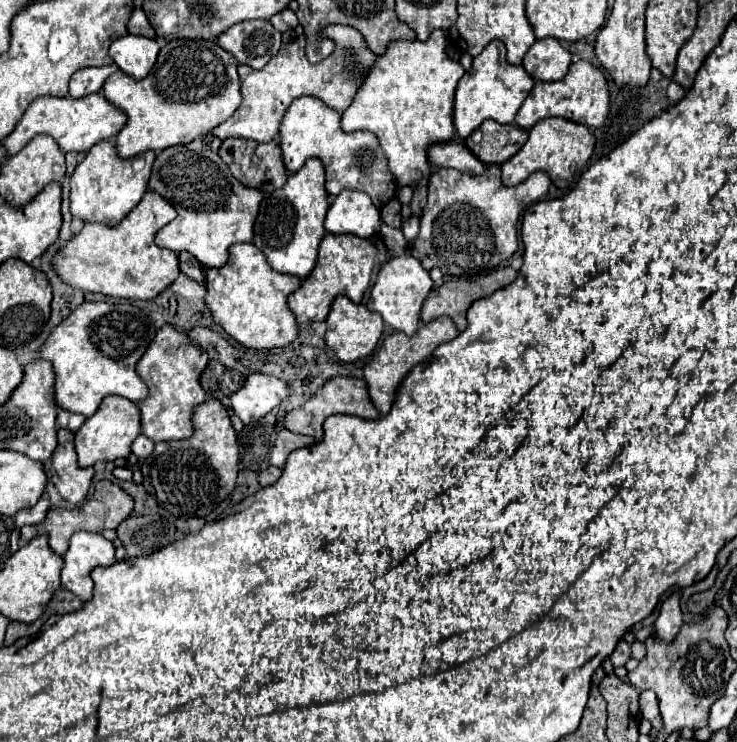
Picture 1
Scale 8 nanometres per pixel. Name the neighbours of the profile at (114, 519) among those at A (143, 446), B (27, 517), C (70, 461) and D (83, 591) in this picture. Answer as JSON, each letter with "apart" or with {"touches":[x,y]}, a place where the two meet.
{"A":"apart","B":{"touches":[43,519]},"C":{"touches":[77,503]},"D":{"touches":[79,531]}}

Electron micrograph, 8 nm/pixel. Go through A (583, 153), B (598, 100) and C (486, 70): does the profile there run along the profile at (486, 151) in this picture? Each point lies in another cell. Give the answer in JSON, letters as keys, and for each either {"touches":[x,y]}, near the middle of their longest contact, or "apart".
{"A":{"touches":[518,150]},"B":{"touches":[520,127]},"C":{"touches":[495,121]}}

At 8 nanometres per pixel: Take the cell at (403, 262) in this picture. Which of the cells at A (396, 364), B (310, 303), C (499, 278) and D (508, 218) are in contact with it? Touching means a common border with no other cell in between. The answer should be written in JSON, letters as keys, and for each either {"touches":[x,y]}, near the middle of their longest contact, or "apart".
{"A":{"touches":[406,333]},"B":{"touches":[367,292]},"C":{"touches":[422,305]},"D":{"touches":[418,261]}}

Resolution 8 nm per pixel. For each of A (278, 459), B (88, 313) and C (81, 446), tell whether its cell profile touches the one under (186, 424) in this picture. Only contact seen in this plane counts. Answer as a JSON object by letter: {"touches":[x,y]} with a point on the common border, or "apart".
{"A":"apart","B":{"touches":[140,375]},"C":{"touches":[140,417]}}

